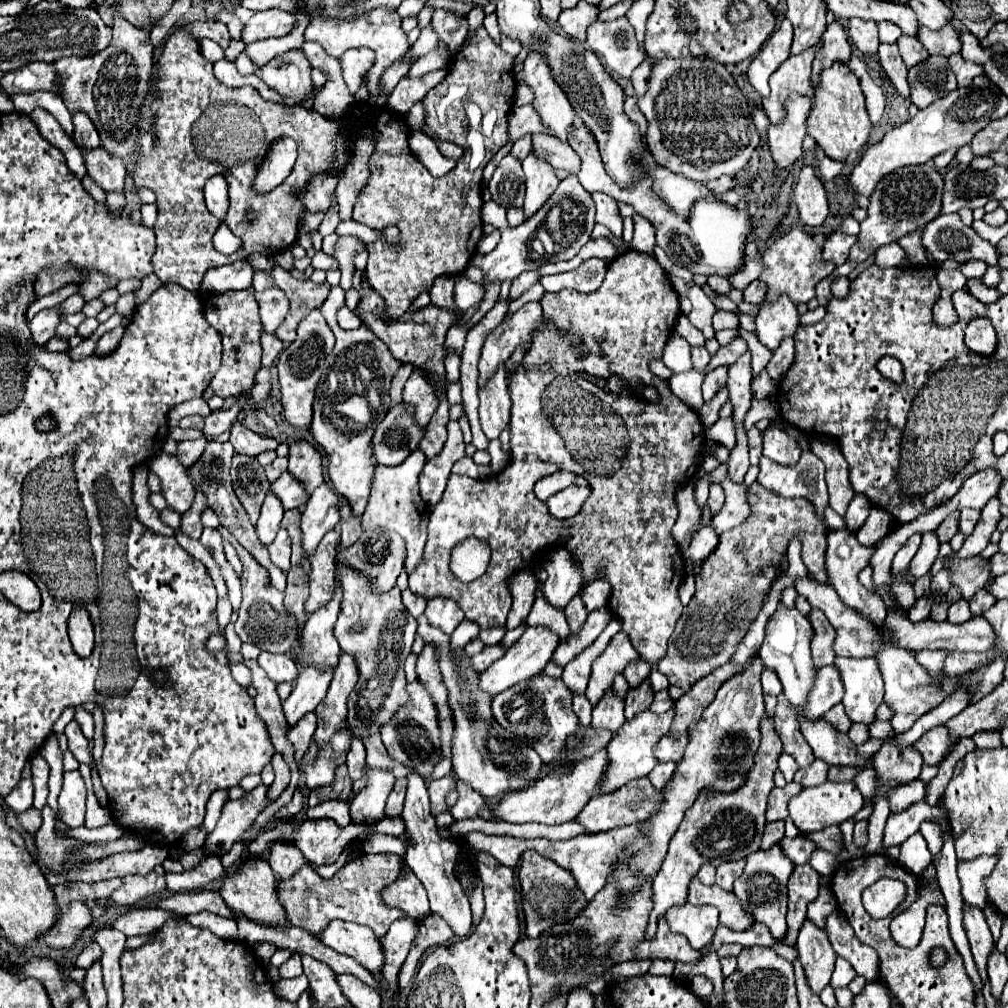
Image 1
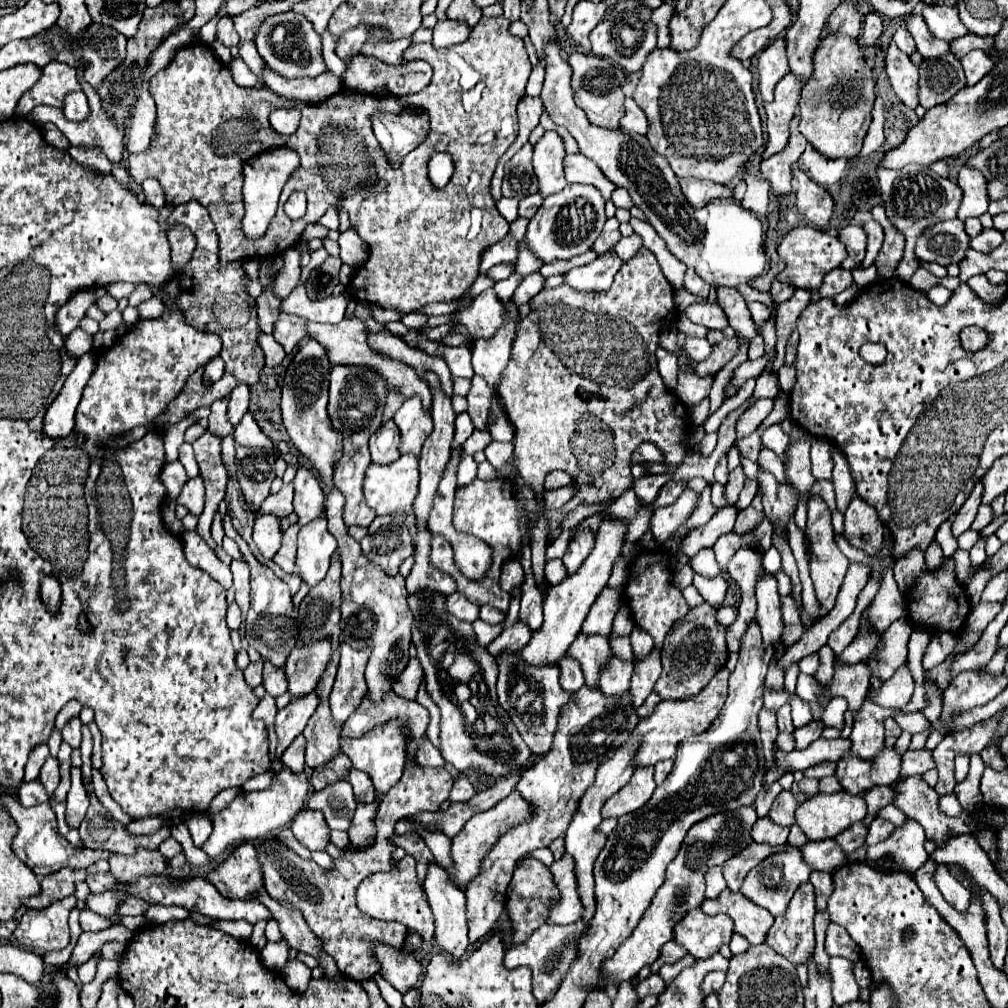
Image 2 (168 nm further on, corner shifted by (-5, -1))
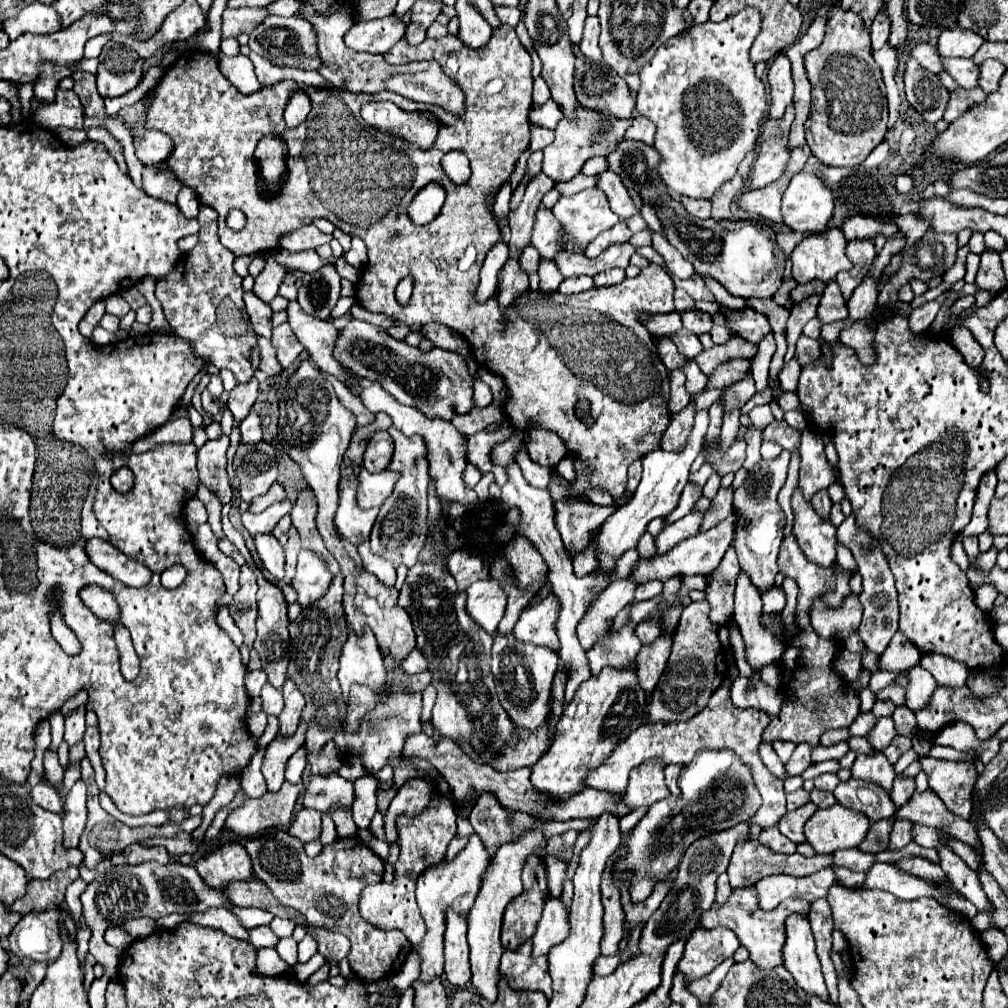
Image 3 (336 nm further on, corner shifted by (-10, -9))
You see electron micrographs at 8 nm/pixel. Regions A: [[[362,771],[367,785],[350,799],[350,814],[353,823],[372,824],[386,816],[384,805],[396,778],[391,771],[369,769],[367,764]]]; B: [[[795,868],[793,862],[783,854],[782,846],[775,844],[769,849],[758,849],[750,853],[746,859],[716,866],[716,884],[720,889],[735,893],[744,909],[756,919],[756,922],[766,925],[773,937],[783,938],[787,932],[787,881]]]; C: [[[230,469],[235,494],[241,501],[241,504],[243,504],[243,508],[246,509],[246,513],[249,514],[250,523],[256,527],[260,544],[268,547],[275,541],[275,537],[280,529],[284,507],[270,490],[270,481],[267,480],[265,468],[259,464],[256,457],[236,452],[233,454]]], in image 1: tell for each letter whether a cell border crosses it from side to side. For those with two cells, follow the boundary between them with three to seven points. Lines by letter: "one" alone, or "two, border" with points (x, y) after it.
A: one
B: two, border (746, 859), (742, 872), (733, 882), (732, 891)
C: two, border (269, 489), (263, 498), (255, 525)

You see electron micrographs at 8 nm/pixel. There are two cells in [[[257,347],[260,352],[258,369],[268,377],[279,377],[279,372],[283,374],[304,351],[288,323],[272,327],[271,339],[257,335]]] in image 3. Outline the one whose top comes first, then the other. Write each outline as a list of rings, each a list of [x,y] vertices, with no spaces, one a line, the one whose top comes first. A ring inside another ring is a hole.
[[[288,323],[272,327],[270,342],[276,350],[277,361],[279,361],[283,371],[290,367],[304,351],[303,345],[293,335],[293,330]]]
[[[257,335],[257,347],[260,352],[259,370],[262,370],[268,377],[279,377],[283,374],[282,366],[277,361],[276,350],[270,339]]]

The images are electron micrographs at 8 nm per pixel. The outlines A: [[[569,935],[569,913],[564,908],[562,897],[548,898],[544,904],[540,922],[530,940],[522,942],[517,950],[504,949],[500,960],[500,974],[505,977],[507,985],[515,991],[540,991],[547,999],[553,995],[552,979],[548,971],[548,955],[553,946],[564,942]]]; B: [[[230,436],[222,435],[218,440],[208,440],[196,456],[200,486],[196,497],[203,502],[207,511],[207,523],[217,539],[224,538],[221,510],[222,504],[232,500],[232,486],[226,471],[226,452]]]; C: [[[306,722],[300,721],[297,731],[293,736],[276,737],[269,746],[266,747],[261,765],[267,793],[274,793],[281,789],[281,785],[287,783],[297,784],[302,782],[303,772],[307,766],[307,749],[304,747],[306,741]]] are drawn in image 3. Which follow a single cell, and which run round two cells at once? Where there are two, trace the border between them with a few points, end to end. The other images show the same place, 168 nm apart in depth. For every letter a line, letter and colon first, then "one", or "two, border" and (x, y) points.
A: two, border (530, 940), (531, 954), (534, 957), (543, 954), (547, 955)
B: two, border (200, 485), (206, 486), (222, 503)
C: two, border (303, 747), (299, 747), (288, 758), (283, 770), (283, 777), (286, 780)

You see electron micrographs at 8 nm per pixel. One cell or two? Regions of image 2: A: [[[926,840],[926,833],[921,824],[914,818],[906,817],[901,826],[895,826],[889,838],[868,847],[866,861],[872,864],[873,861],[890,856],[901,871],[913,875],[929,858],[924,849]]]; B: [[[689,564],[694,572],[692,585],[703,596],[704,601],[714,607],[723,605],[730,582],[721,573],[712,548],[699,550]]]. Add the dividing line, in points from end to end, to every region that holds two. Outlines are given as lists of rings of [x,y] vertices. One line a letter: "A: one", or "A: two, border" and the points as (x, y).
A: one
B: two, border (694, 572), (697, 571), (709, 576), (721, 575)

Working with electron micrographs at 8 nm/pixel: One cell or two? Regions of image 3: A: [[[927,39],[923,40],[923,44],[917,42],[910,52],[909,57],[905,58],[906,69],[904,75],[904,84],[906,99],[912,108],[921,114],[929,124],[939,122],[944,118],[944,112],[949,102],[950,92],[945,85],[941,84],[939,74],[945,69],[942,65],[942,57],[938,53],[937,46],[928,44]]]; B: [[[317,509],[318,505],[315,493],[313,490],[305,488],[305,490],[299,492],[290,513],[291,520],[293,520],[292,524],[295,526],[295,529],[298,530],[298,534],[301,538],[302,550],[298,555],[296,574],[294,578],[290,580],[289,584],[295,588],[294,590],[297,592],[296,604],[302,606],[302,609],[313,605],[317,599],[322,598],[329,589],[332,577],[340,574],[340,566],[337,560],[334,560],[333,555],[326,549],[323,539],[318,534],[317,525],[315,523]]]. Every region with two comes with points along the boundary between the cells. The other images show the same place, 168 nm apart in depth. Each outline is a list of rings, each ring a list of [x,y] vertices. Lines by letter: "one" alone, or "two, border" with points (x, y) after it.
A: two, border (909, 57), (912, 56), (924, 67), (938, 75)
B: two, border (302, 549), (310, 549), (317, 553), (323, 559), (332, 576)

